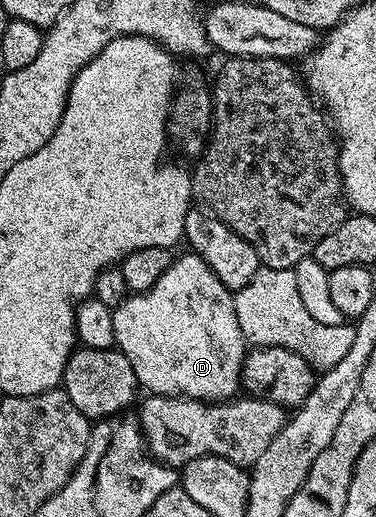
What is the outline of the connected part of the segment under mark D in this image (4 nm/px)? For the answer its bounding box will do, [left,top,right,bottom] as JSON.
[112,251,246,401]

